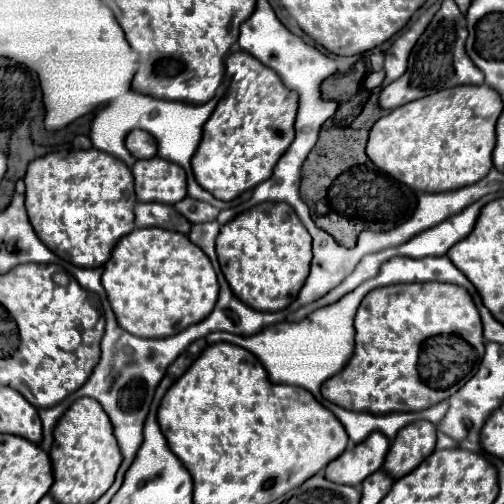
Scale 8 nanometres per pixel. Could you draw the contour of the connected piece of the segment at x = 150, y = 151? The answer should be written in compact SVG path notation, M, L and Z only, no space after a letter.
M134 129L128 133L126 137L126 149L136 157L136 159L148 159L154 157L158 147L156 147L156 139L142 129Z

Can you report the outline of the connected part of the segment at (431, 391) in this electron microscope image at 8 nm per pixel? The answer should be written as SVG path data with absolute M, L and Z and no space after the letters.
M400 283L370 291L356 313L356 351L348 365L330 377L320 393L326 401L348 411L368 411L374 415L394 411L420 411L446 401L468 379L474 377L484 357L484 335L478 309L468 291L450 283Z

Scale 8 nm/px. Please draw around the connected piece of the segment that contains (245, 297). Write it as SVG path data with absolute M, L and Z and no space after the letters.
M260 203L220 229L216 253L226 281L240 301L256 311L280 311L298 297L308 277L312 239L288 203Z

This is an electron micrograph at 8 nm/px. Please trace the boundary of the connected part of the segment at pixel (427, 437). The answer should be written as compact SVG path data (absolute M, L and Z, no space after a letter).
M416 421L406 425L396 435L384 461L384 471L392 477L404 477L424 461L436 445L436 427L428 421Z

